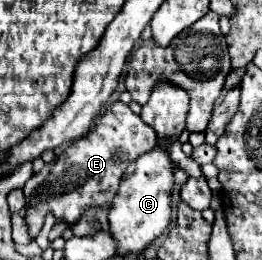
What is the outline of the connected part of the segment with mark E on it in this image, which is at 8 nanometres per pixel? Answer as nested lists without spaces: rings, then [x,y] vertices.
[[[116,101],[108,105],[104,115],[96,119],[90,133],[86,133],[86,137],[78,137],[74,145],[68,145],[62,151],[48,181],[38,191],[38,195],[30,199],[30,207],[26,209],[24,217],[30,227],[30,237],[34,239],[38,235],[48,211],[54,213],[56,219],[66,219],[70,225],[74,225],[86,207],[110,205],[126,165],[156,145],[158,135],[154,129],[150,129],[150,125],[146,125],[140,115],[132,113],[126,103]]]

